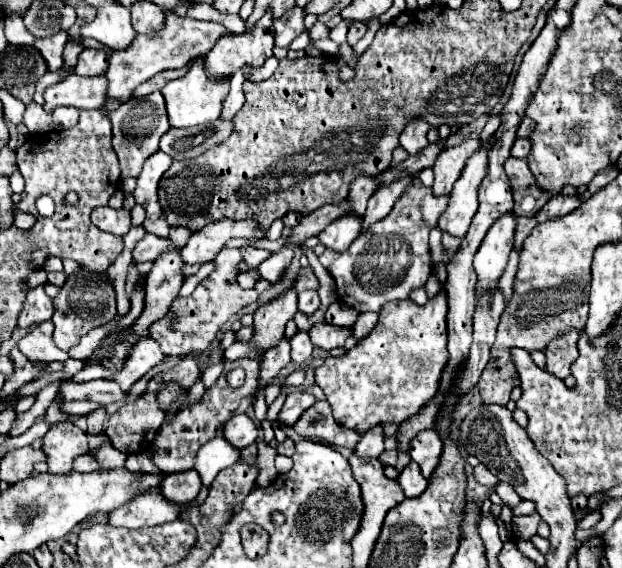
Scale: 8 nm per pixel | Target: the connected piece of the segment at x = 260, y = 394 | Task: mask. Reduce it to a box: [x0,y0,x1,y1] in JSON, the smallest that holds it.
[254,389,268,422]

